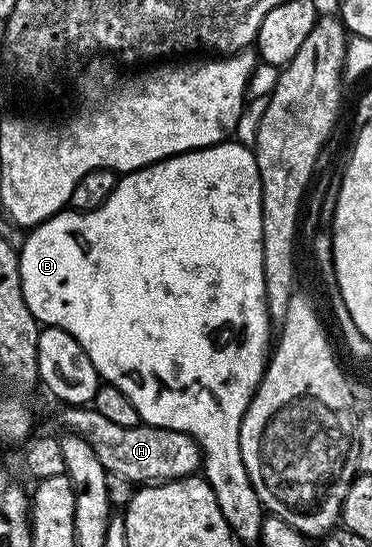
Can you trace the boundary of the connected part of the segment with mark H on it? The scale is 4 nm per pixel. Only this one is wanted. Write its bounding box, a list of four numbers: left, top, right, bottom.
[61,405,202,485]

